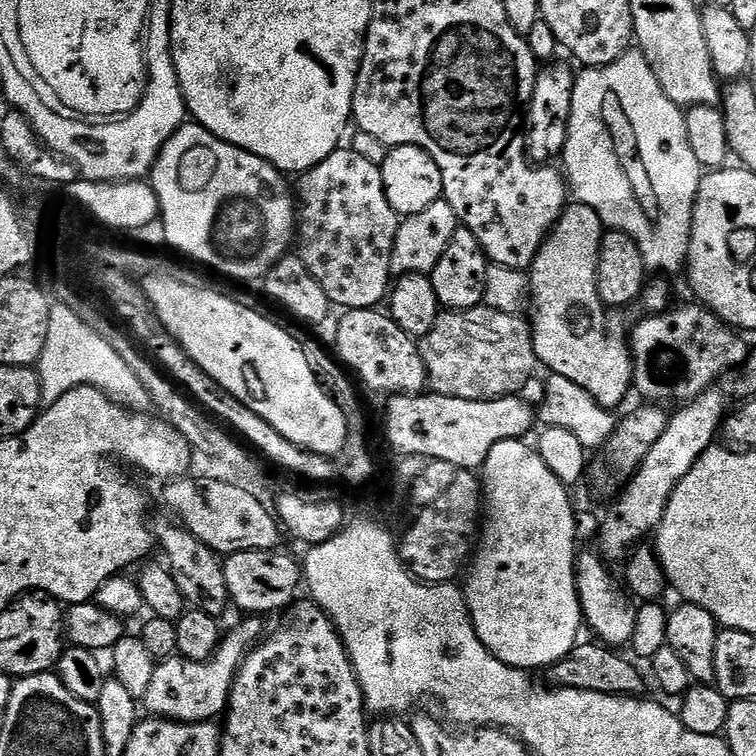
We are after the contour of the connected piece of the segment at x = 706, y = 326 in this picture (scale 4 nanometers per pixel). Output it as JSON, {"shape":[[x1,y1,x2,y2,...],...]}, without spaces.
{"shape":[[691,302,692,304,684,304,681,308,675,308,675,306,669,307,667,310,662,312,653,312,651,314,645,315,645,320,640,320,632,328,632,336,630,332,630,347,632,350,632,383,634,385,635,391,640,391,644,395,643,399,645,401,659,404,661,406,672,405,682,405,688,403,689,400,698,398,698,394,702,394,706,389,715,384,725,372,740,367,743,364,744,359,748,357,750,351,750,345,743,340,743,335,737,334,729,325,725,324,723,320,720,319,716,313,712,312,708,308,705,308,703,304,699,302]]}

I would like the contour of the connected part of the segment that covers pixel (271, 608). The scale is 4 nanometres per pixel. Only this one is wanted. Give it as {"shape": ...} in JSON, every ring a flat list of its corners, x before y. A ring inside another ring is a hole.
{"shape":[[285,550,275,552,236,552,223,561,226,574,226,588,230,590,232,604,240,607,244,614,260,614,256,612,283,613,301,595,300,576,302,580,302,564]]}

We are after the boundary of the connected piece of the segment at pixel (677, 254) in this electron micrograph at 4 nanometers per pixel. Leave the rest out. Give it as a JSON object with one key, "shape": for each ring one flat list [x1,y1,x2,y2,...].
{"shape":[[629,50,601,68,584,68,577,75,562,171,575,203,590,206,605,229,630,234,653,273,676,272,685,267,702,169,694,150,690,150,690,138,686,138,684,112,666,98,654,70,650,70,650,62,639,50]]}

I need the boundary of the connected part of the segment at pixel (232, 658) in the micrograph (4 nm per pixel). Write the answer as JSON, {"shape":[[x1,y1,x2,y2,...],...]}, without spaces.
{"shape":[[244,618,229,636,227,633,221,639,219,648,209,660,186,660,177,654,159,661,154,670,154,679,142,697,143,711,149,717,177,720,180,724,207,724,223,717,232,693,232,683,236,681,244,659,265,635,263,626,256,620,259,619]]}

